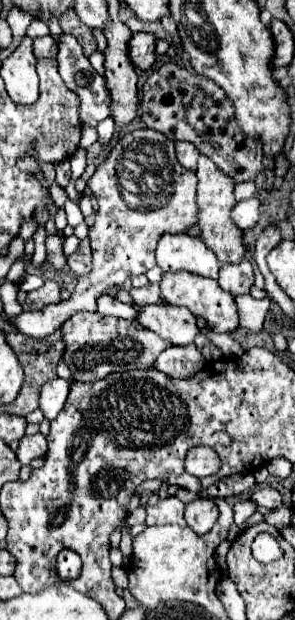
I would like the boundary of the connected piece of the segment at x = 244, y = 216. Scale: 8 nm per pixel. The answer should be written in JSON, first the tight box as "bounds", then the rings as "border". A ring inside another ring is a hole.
{"bounds":[232,197,260,231],"border":[[[252,197],[252,199],[246,199],[246,201],[236,203],[234,209],[232,209],[232,221],[242,231],[252,229],[256,225],[256,221],[258,221],[258,215],[260,215],[258,207],[260,207],[260,199],[258,197]]]}

